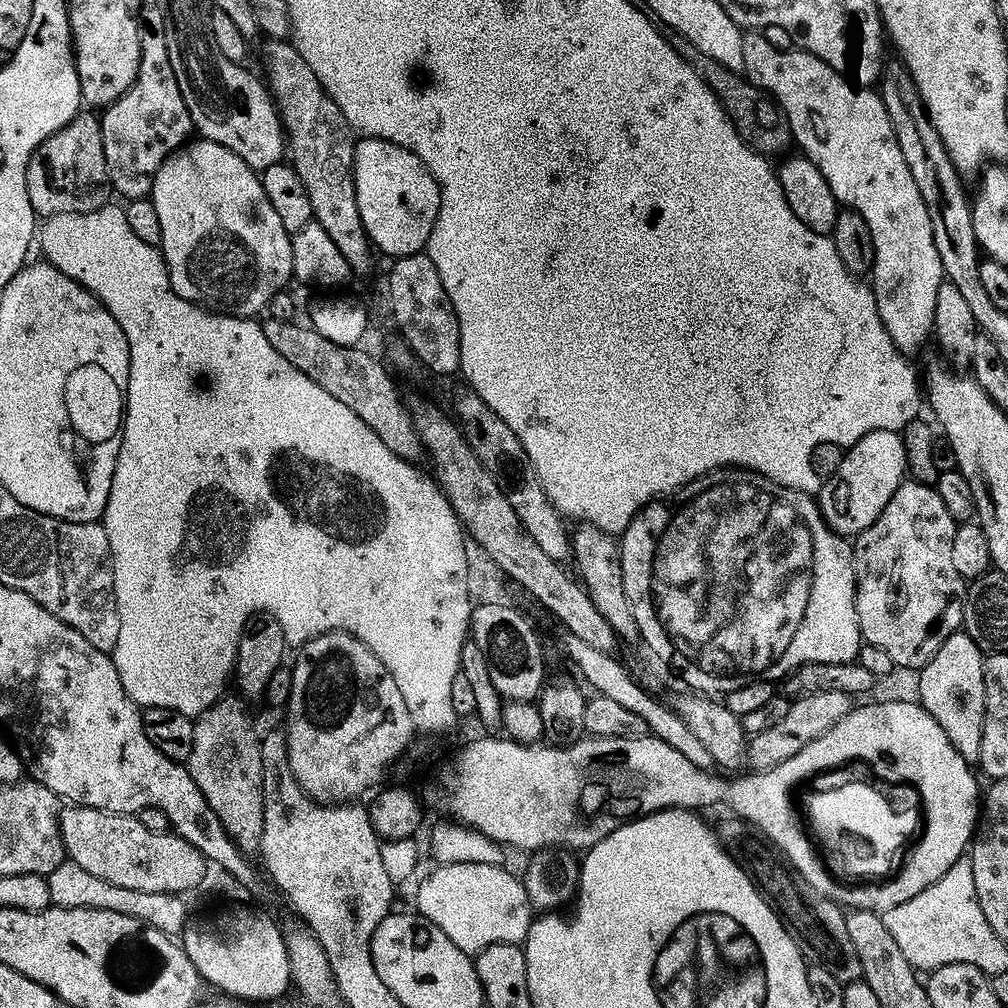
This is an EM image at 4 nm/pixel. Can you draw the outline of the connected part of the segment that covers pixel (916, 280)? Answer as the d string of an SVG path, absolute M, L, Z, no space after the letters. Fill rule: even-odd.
M760 30L744 32L743 75L753 86L763 89L784 113L795 147L800 147L797 149L813 160L818 170L822 170L822 178L826 178L837 201L845 209L866 218L870 238L874 238L876 257L872 263L870 287L878 302L878 314L897 350L913 354L933 335L934 302L938 298L938 286L946 283L946 277L942 258L938 258L938 246L934 246L934 230L930 226L926 202L922 202L922 194L918 194L918 186L914 183L914 174L910 174L910 166L906 166L906 158L902 158L884 97L871 87L857 86L843 72L836 72L814 54L775 48L764 36L767 35Z

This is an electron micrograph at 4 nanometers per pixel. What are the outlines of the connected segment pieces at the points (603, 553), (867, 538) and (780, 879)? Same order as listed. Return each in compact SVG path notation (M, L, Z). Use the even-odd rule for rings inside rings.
M583 522L575 525L570 536L572 542L572 556L580 570L582 587L588 597L598 606L598 614L610 622L621 641L636 640L638 633L634 622L634 610L630 610L630 602L626 598L626 586L622 582L622 558L620 545L609 533L602 531L598 526Z
M911 478L905 479L904 483L894 490L894 498L886 502L886 510L878 514L878 518L866 530L862 530L854 540L854 559L856 561L856 613L860 623L860 635L863 643L873 644L885 651L893 660L897 669L913 668L919 670L925 668L938 654L938 646L950 638L950 634L961 631L964 623L964 594L966 591L966 579L958 572L958 567L954 562L954 536L958 527L958 520L952 517L952 512L948 509L948 504L944 501L944 496L931 484L920 484Z
M731 819L718 824L718 835L725 849L751 878L764 901L782 922L786 934L790 934L798 946L805 961L822 966L822 970L838 978L838 982L843 985L861 979L863 970L854 944L850 942L849 931L846 930L845 909L825 896L802 874L798 874L796 867L780 853L780 847L773 844L762 829L747 820Z

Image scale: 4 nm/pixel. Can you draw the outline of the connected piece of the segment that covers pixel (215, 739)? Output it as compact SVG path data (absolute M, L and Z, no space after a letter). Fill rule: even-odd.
M225 694L212 703L201 716L194 720L194 750L190 750L190 758L186 767L190 778L194 778L194 786L202 790L202 798L218 814L222 826L228 831L229 838L237 844L245 854L259 853L262 842L262 826L264 825L264 783L262 782L262 754L260 753L261 737L256 736L256 728L252 725L252 716L248 713L245 701L239 695Z

